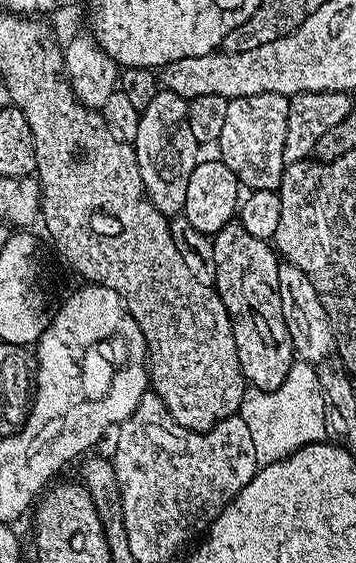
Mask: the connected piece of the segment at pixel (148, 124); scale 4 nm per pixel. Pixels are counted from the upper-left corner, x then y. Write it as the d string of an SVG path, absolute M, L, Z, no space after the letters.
M159 89L148 108L141 110L140 129L136 131L133 148L140 170L178 170L178 186L182 186L182 198L188 200L188 176L198 167L200 145L188 128L187 99L176 96L176 92Z

